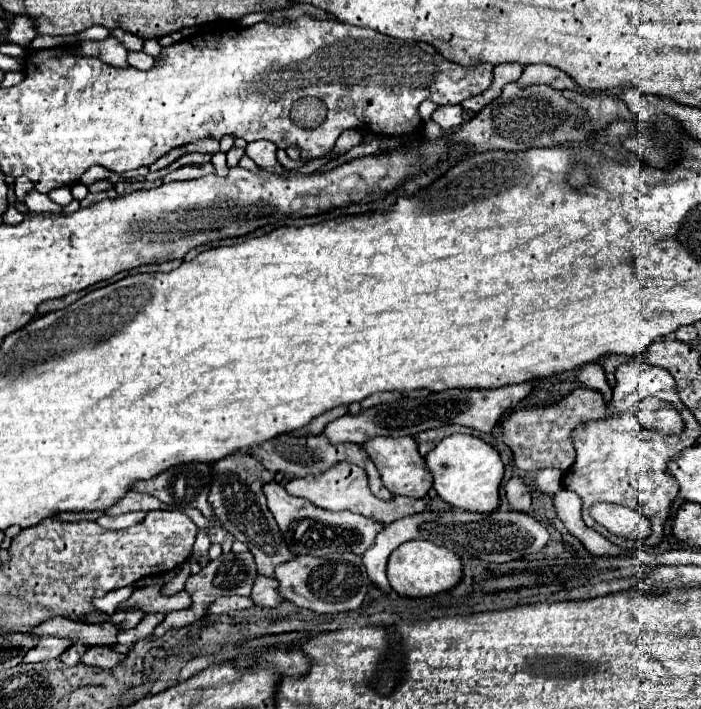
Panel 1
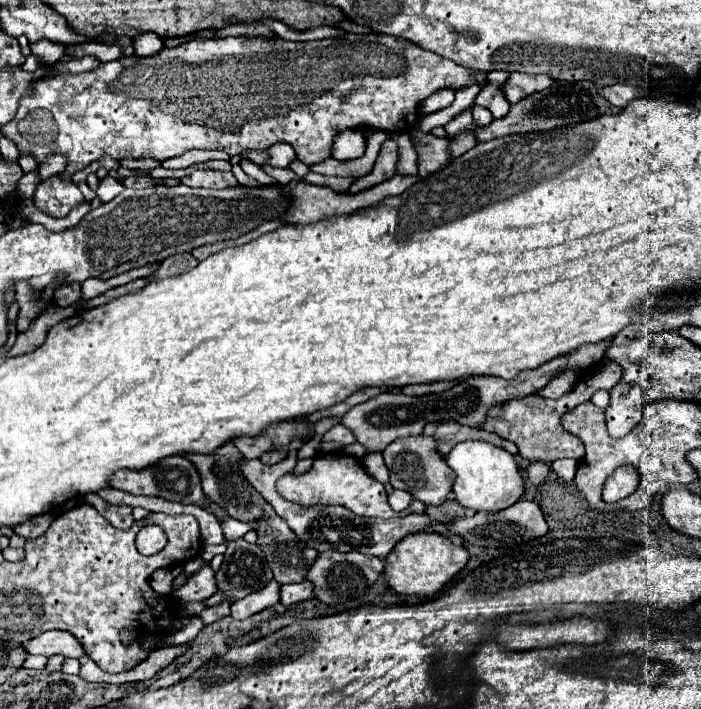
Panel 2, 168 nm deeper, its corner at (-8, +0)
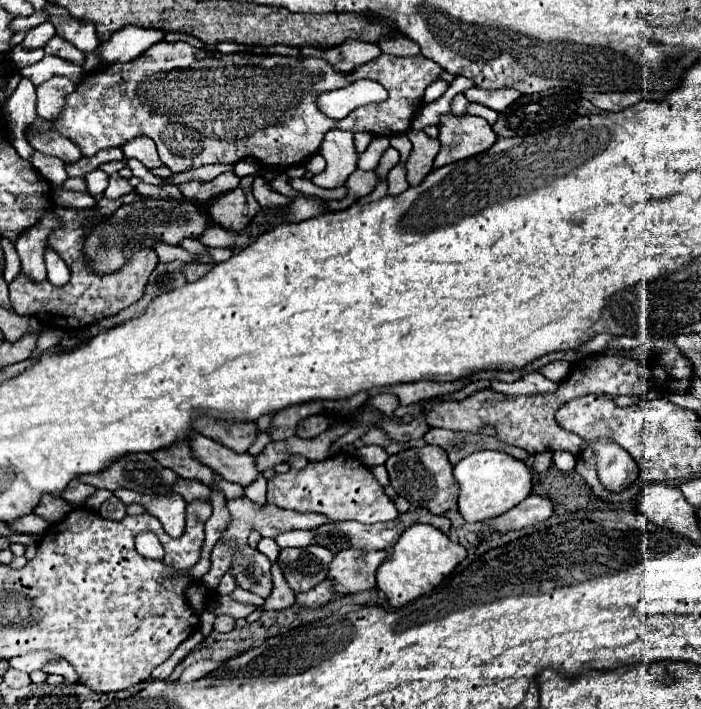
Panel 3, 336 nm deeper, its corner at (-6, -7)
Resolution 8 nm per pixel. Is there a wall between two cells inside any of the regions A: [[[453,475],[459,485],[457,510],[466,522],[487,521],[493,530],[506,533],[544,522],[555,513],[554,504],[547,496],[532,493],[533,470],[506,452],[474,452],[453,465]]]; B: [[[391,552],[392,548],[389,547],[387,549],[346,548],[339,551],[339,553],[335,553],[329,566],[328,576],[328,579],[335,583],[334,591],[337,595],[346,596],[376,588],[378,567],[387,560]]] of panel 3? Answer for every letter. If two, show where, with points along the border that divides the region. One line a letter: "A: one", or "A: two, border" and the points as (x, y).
A: two, border (531, 493), (510, 508), (489, 521)
B: one

